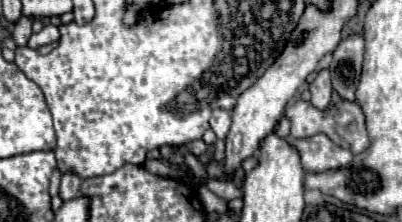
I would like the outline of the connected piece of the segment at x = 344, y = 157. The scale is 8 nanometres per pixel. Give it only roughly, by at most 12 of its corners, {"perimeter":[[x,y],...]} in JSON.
{"perimeter":[[326,135],[296,139],[306,173],[344,167],[352,153]]}

